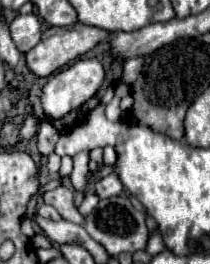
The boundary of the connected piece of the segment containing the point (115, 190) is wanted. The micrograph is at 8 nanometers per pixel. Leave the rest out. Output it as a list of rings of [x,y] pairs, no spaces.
[[[112,172],[112,174],[104,176],[102,180],[98,180],[98,182],[96,182],[96,194],[98,194],[100,198],[120,196],[122,192],[124,192],[124,186],[122,186],[122,182],[120,182],[120,178],[118,178],[118,174],[116,174],[116,172]]]

